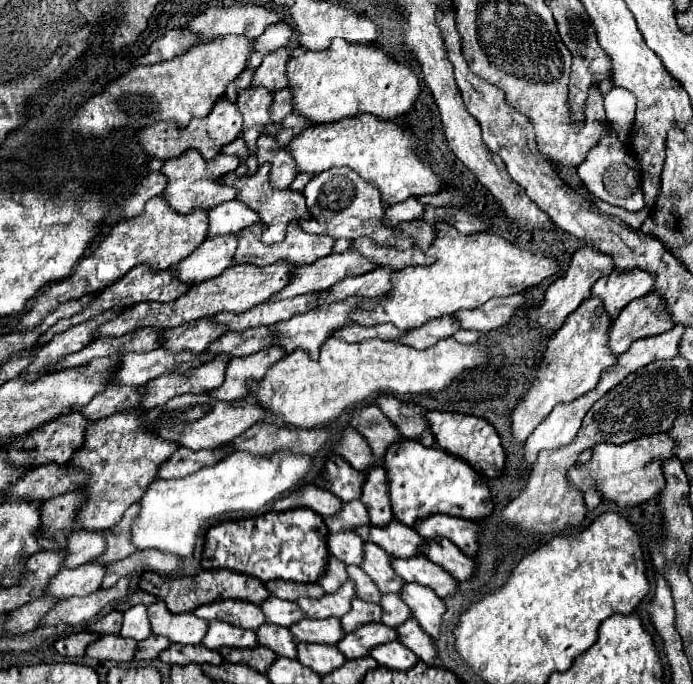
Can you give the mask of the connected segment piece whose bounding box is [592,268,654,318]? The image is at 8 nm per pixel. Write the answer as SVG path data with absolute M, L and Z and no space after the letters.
M634 268L634 272L610 272L602 276L594 286L592 294L604 302L604 308L610 316L618 316L620 310L630 304L634 298L648 294L654 286L654 276L650 272Z

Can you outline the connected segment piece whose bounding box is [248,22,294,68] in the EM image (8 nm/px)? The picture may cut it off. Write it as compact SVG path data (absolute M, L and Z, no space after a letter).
M276 22L276 24L268 26L264 30L264 34L258 36L258 40L256 40L256 48L248 60L248 68L258 68L262 64L264 56L286 46L292 36L294 36L294 28L286 22Z

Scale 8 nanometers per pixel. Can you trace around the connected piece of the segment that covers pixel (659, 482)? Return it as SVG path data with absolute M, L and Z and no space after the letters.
M650 434L636 440L630 440L622 446L616 444L598 444L588 464L570 468L570 482L582 492L588 486L594 486L604 498L616 502L618 506L634 506L644 500L654 498L666 484L662 464L674 458L674 440L664 434Z

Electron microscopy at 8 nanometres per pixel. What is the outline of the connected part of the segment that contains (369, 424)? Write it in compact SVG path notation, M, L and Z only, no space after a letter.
M366 406L360 414L354 412L350 424L358 428L358 432L368 440L374 456L382 458L390 444L396 444L402 440L402 434L398 428L382 414L378 406Z

